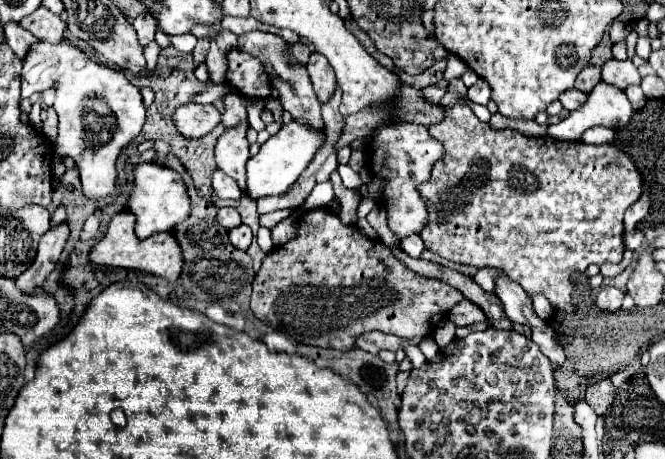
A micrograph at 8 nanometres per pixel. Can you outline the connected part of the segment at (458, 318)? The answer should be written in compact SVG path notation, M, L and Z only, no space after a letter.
M464 299L448 312L448 320L456 326L470 326L474 322L484 322L486 316L476 304Z

